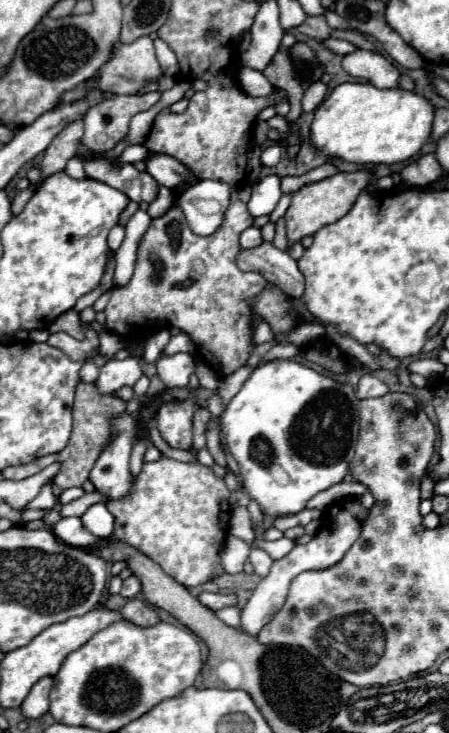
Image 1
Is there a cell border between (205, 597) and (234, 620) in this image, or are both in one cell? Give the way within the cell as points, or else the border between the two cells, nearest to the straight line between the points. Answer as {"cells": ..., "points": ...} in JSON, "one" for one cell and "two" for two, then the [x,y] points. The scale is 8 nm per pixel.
{"cells":"two","points":[[215,611],[221,610],[222,608],[240,606]]}

